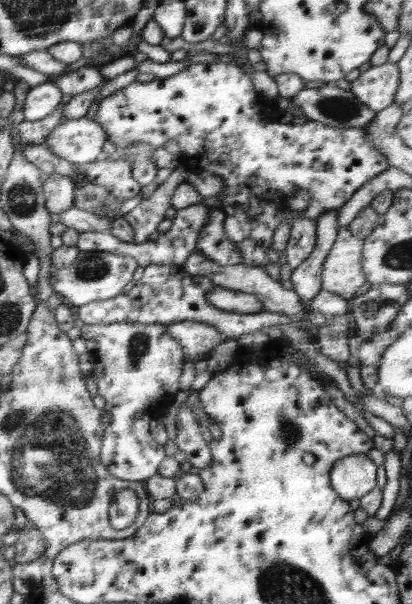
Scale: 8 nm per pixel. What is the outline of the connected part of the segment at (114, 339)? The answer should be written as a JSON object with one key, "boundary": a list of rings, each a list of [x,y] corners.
{"boundary":[[[111,323],[87,325],[81,328],[82,343],[85,340],[96,340],[97,350],[89,352],[93,367],[93,379],[96,379],[97,397],[104,413],[111,417],[105,430],[104,448],[101,462],[113,476],[130,482],[143,482],[157,474],[158,467],[166,456],[164,447],[158,445],[149,433],[149,421],[158,414],[167,397],[173,397],[179,389],[179,371],[183,367],[183,348],[171,335],[167,327],[160,324]]]}

